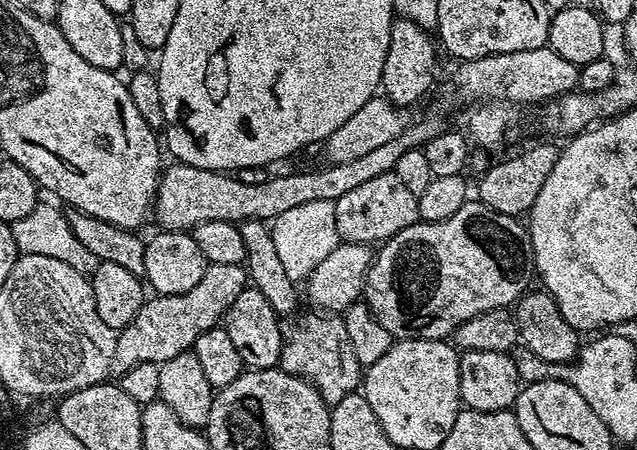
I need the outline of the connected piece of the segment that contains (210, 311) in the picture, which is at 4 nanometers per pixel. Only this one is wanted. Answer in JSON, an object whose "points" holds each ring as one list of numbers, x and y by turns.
{"points":[[210,263,202,273,202,281,198,281,190,293,145,298,134,321,117,334,111,374,119,377,126,373,126,369,134,369,134,365,139,363,161,364,170,361,170,357,178,357,178,353,191,351,206,329,217,326,223,320,230,305,234,305,234,297,238,297,249,283,247,270,241,264]]}

